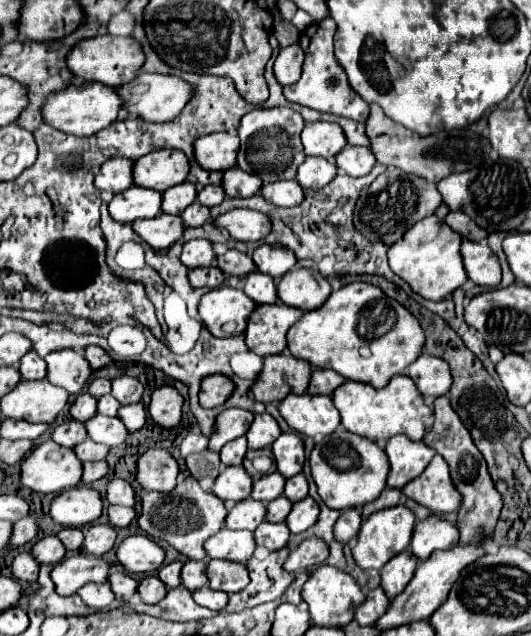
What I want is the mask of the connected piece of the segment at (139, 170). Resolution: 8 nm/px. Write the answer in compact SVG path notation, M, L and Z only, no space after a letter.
M156 150L134 162L134 186L164 192L188 178L188 158L180 150Z

